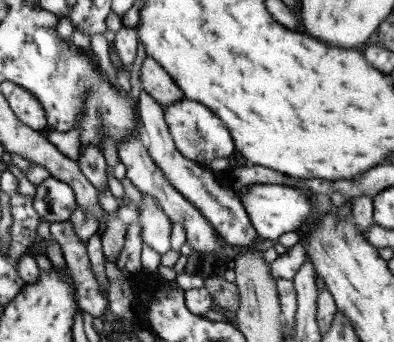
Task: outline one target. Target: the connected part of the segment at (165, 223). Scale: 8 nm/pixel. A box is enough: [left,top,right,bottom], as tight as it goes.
[137,193,172,255]

